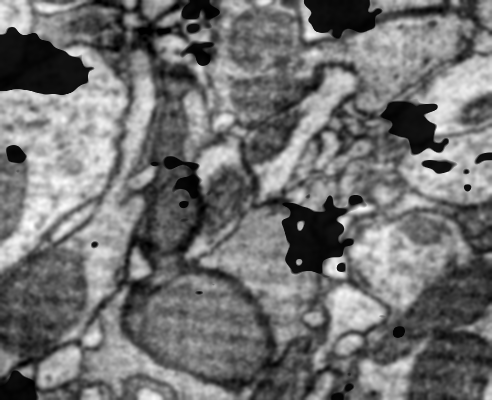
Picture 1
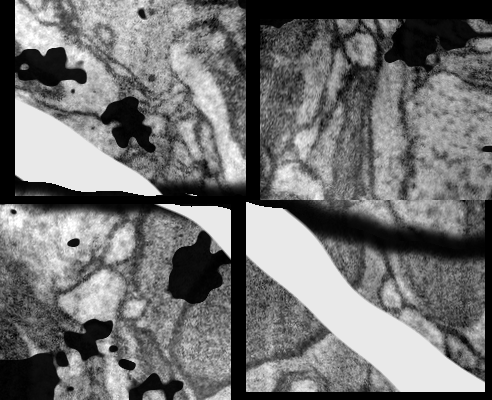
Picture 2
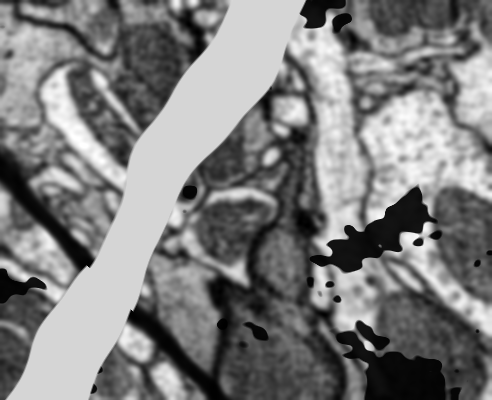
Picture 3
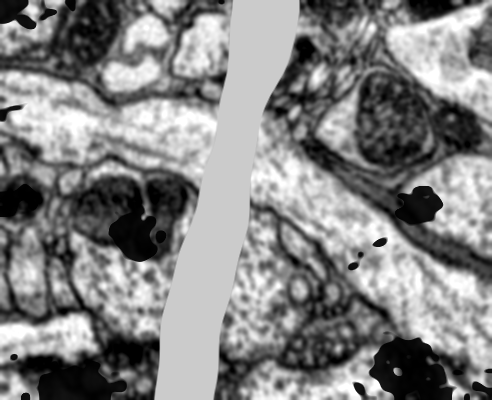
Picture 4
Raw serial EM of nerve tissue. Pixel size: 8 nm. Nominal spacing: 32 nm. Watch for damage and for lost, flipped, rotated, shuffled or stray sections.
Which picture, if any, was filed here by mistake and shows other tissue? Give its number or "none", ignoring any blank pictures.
4

